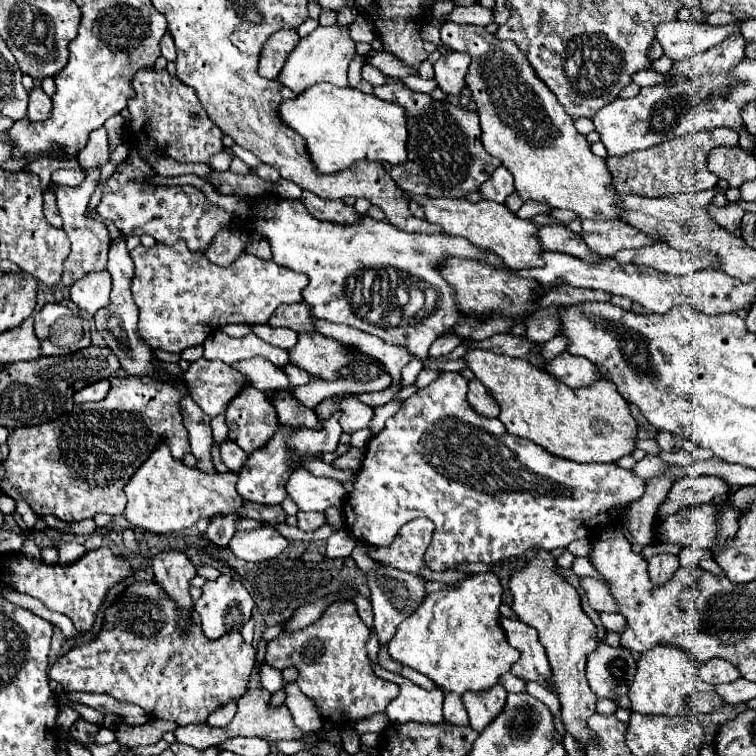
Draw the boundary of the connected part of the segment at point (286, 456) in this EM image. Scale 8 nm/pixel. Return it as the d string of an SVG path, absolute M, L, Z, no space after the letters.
M336 411L332 417L328 419L320 419L320 429L310 429L310 427L286 427L280 425L278 431L270 437L270 441L260 447L258 451L250 453L246 467L238 473L238 493L248 499L248 501L256 501L256 503L270 503L276 505L280 501L284 501L286 491L284 491L284 483L292 473L294 463L298 463L298 459L302 459L304 455L314 455L314 453L328 453L328 451L336 451L338 441L342 435L342 427L340 427L340 411Z

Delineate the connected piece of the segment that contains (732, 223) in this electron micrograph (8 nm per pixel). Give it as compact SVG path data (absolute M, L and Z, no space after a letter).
M728 189L726 191L726 197L728 197L728 205L724 207L716 207L716 205L708 205L708 213L714 217L714 221L720 221L720 225L728 231L734 231L734 233L740 233L740 221L742 221L742 215L744 211L736 205L736 201L740 199L740 191L738 189Z

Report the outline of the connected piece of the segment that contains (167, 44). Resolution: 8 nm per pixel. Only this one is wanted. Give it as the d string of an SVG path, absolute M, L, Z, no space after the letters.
M166 33L160 41L160 49L162 49L162 55L168 59L168 61L174 61L176 59L176 45L174 45L174 39L170 33Z

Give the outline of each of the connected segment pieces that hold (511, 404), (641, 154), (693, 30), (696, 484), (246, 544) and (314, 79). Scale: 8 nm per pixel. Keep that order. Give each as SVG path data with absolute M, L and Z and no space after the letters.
M486 349L468 351L464 361L502 407L498 419L508 433L530 439L548 453L576 463L614 463L632 453L636 421L630 415L628 403L608 379L572 389L526 359L496 355Z
M728 129L684 135L678 139L670 139L658 147L632 151L622 157L610 157L606 159L606 165L614 177L614 187L620 195L664 197L672 193L698 193L704 189L712 189L718 183L718 177L706 169L708 151L718 145L738 145L738 135Z
M670 21L656 27L656 41L662 45L666 57L672 61L682 61L696 53L708 51L732 33L738 33L736 23L714 27L696 21Z
M686 477L674 481L672 489L668 491L664 503L656 511L656 519L662 521L668 515L676 515L678 511L702 503L712 503L726 495L730 485L726 485L718 477Z
M262 527L256 531L242 531L230 539L230 551L238 559L262 563L278 557L288 547L288 541L272 527Z
M330 25L330 27L318 27L310 35L302 37L296 49L290 53L290 57L284 63L284 69L278 77L278 81L286 87L290 87L296 95L306 91L308 87L316 83L330 83L336 87L346 87L348 85L348 67L350 61L356 57L356 43L350 37L350 27L344 25Z

